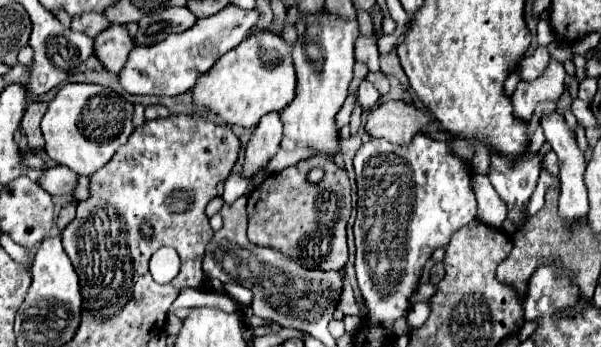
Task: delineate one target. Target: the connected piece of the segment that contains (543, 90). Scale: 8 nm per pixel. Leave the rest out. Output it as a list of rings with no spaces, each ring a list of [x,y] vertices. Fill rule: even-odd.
[[[553,61],[546,69],[546,72],[536,80],[536,82],[518,82],[514,94],[512,94],[512,106],[514,114],[530,122],[532,112],[538,102],[556,102],[560,94],[564,92],[564,79],[566,71],[564,66],[557,61]]]

